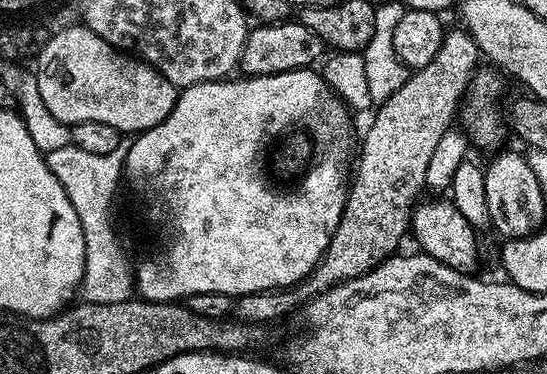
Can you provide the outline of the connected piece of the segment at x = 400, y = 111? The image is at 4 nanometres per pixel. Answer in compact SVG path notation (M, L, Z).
M462 28L448 29L442 38L441 46L437 50L429 64L425 68L412 71L408 78L396 92L393 92L389 100L382 102L374 111L374 118L365 134L361 146L361 154L357 164L357 170L348 187L346 206L342 212L342 218L338 222L334 235L331 237L329 248L323 254L322 260L309 272L309 276L301 279L296 286L289 286L285 290L262 290L252 294L241 294L235 298L233 317L236 322L257 322L260 324L272 324L278 318L283 318L293 310L298 311L307 305L311 299L324 294L327 290L341 282L355 279L359 275L366 274L373 267L379 265L387 257L398 251L397 247L403 236L407 236L411 216L422 197L426 186L426 169L429 168L430 157L437 148L438 141L447 130L452 127L453 116L457 114L461 101L464 99L468 88L476 73L477 60L480 61L481 52L472 40L469 33Z

